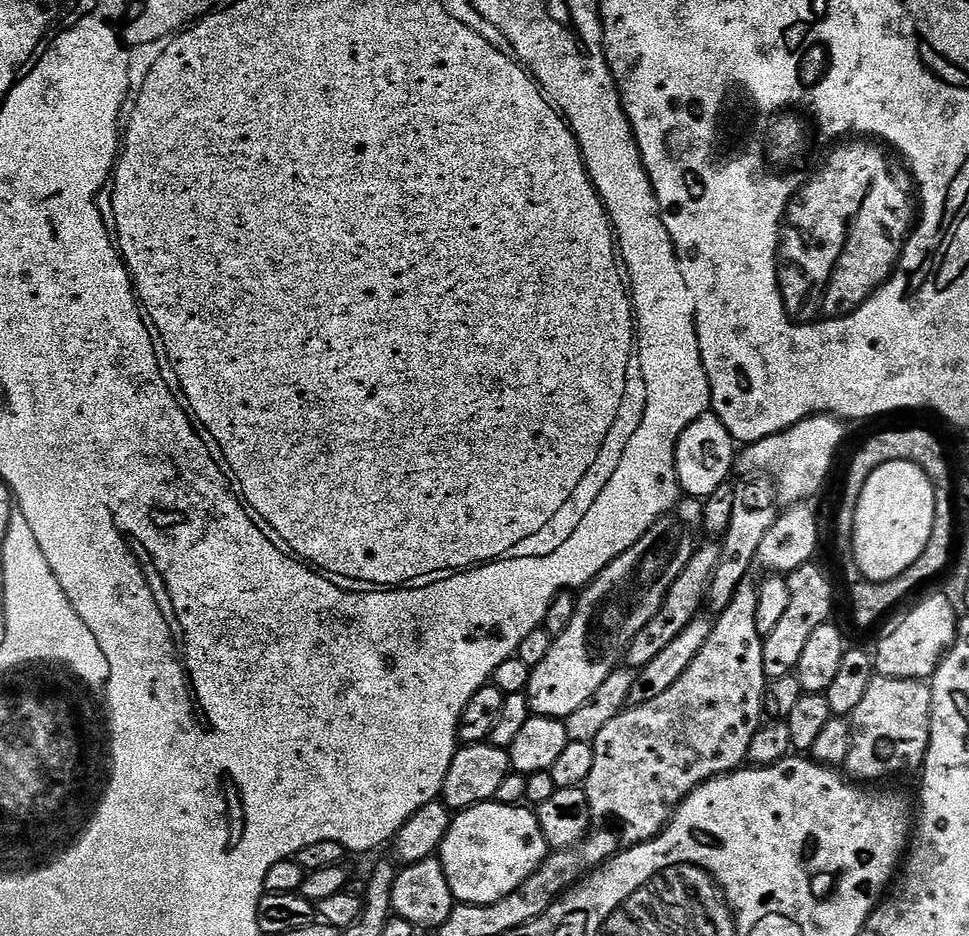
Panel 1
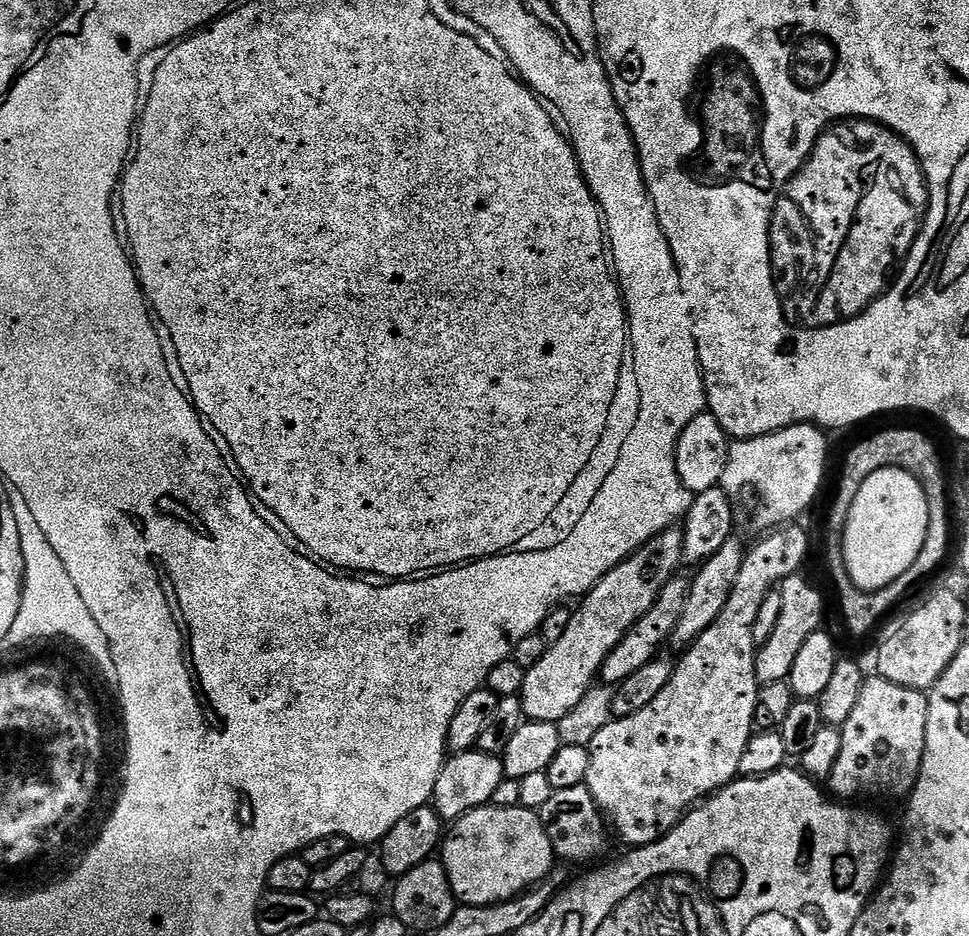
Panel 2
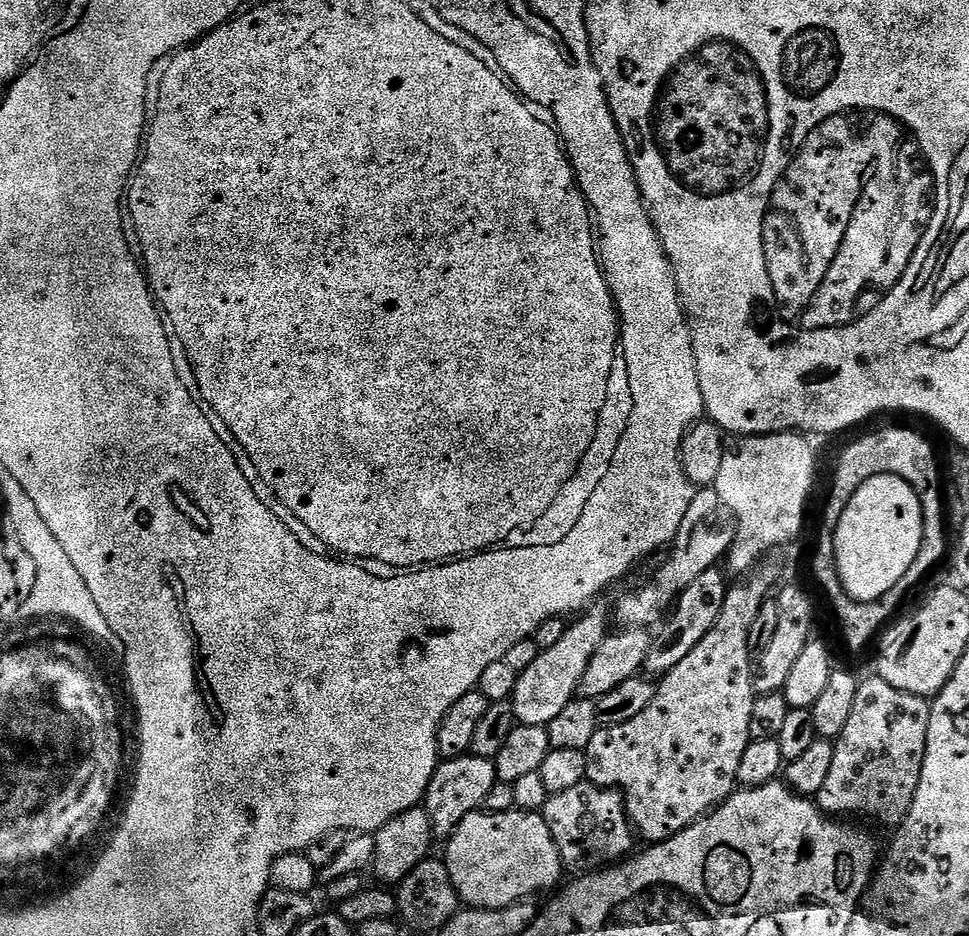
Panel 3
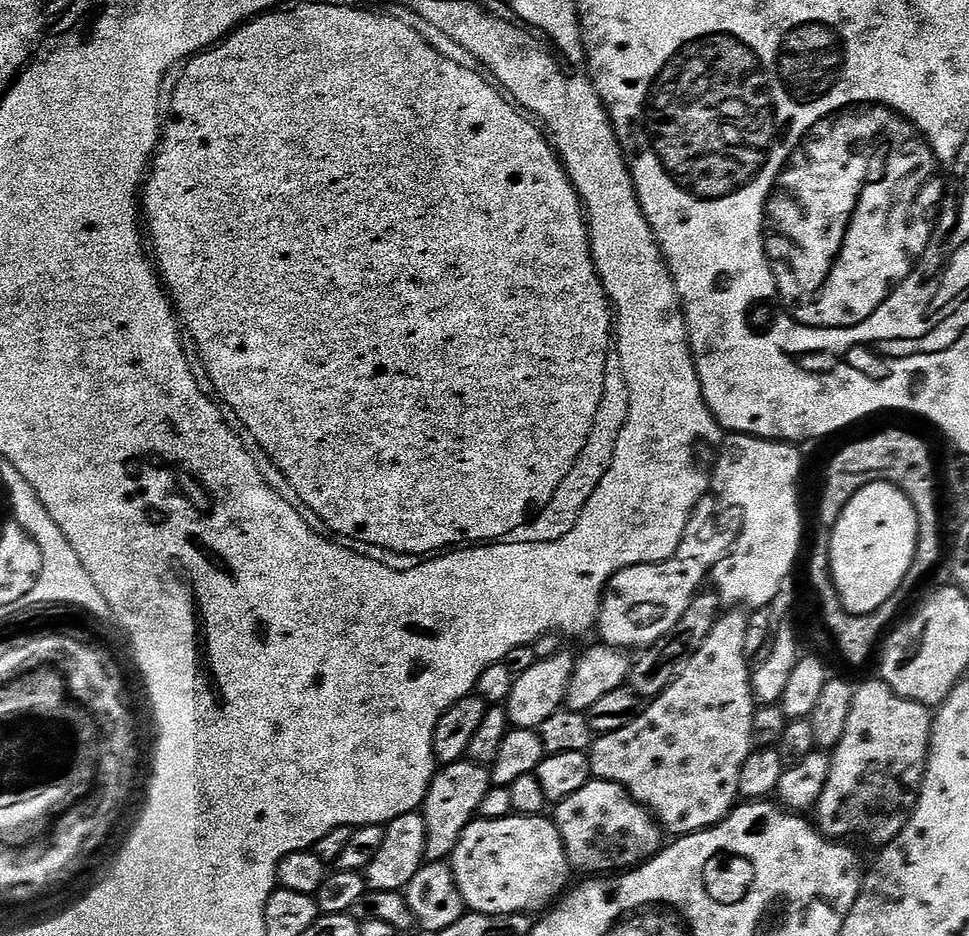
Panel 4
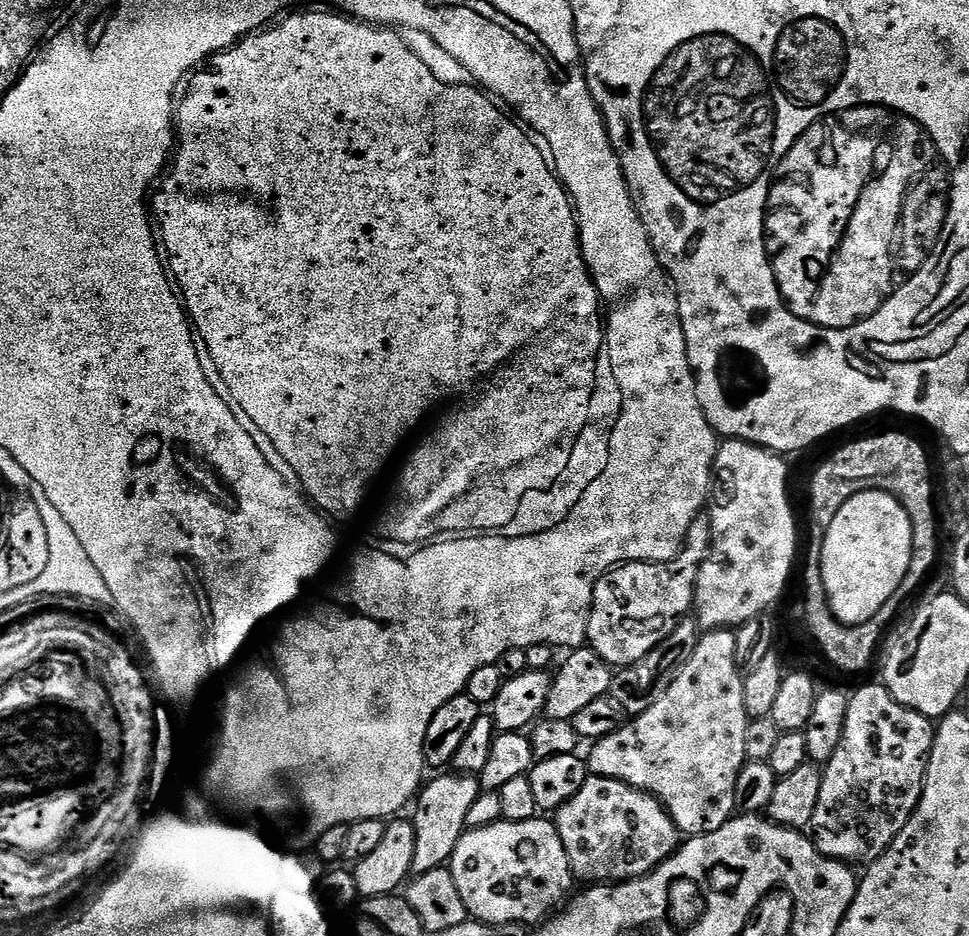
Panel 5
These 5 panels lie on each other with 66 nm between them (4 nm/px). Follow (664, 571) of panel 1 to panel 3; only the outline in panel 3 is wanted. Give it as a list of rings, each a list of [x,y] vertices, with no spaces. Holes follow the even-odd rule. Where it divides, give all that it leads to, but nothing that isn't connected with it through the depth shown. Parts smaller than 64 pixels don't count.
[[[597,606],[589,607],[586,614],[573,619],[571,621],[573,624],[569,623],[567,627],[565,627],[562,639],[559,640],[555,646],[541,650],[538,654],[538,658],[534,658],[532,665],[529,666],[525,672],[517,675],[516,689],[514,690],[511,701],[512,709],[520,724],[543,728],[550,722],[554,722],[554,717],[557,716],[571,700],[577,699],[580,691],[580,683],[582,682],[582,674],[586,674],[586,666],[590,666],[590,658],[594,658],[598,646],[602,646],[602,642],[610,634],[610,627],[608,628],[608,618],[610,622],[609,609],[607,612],[604,608],[596,607]]]

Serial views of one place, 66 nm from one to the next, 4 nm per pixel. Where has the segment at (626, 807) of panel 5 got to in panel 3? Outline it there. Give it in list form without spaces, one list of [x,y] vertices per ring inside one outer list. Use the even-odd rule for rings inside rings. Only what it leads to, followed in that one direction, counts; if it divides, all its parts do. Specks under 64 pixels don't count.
[[[585,782],[562,794],[549,795],[542,815],[546,826],[550,826],[554,846],[558,846],[561,865],[576,872],[572,874],[591,874],[619,865],[633,851],[634,825],[619,791]]]

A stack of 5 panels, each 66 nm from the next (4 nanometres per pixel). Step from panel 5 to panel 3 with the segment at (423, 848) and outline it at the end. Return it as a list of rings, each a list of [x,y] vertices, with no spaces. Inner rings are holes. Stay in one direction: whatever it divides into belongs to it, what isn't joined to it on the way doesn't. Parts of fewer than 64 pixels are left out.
[[[459,756],[453,760],[437,763],[436,772],[430,778],[428,793],[424,796],[422,806],[428,811],[432,823],[432,835],[447,838],[470,813],[483,809],[486,794],[497,783],[496,761],[481,756]]]

